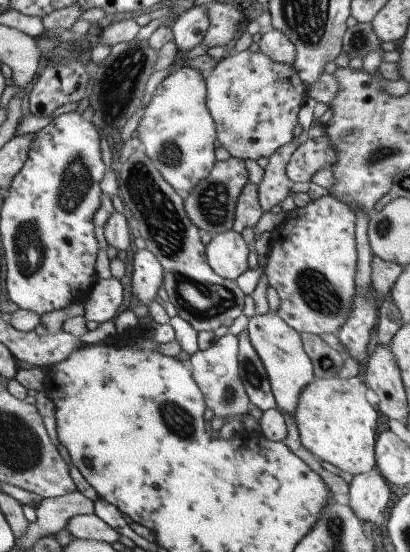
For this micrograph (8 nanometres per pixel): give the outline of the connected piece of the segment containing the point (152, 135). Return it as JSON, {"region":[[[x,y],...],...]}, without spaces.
{"region":[[[182,67],[155,86],[152,100],[138,122],[141,148],[152,158],[162,178],[175,190],[192,192],[217,160],[216,126],[207,108],[205,78],[194,68]]]}

